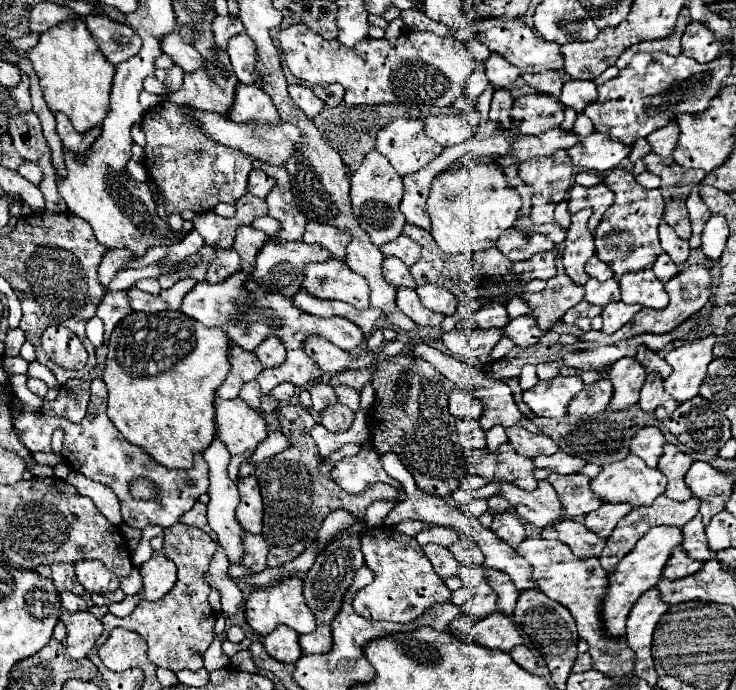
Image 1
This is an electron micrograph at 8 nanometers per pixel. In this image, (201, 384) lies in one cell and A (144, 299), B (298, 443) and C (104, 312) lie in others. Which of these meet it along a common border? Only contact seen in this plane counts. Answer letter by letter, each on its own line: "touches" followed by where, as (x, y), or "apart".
A: touches (148, 312)
B: apart
C: touches (116, 325)

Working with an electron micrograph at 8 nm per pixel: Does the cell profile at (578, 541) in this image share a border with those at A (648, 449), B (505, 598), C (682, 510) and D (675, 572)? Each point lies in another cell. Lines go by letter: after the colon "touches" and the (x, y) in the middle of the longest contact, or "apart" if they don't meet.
A: apart
B: apart
C: touches (602, 548)
D: apart

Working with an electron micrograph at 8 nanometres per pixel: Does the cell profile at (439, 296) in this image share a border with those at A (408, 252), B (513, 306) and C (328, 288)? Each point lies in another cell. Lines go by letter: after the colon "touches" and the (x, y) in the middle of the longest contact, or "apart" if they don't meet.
A: apart
B: apart
C: apart

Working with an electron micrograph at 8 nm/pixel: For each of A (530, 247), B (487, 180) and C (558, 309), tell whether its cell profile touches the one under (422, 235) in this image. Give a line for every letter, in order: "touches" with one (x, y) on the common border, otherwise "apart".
A: touches (520, 260)
B: touches (455, 254)
C: touches (555, 264)

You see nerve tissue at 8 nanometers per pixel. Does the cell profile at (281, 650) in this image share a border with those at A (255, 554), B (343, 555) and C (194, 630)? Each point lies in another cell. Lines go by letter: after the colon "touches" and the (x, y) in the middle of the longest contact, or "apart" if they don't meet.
A: apart
B: touches (299, 645)
C: apart

